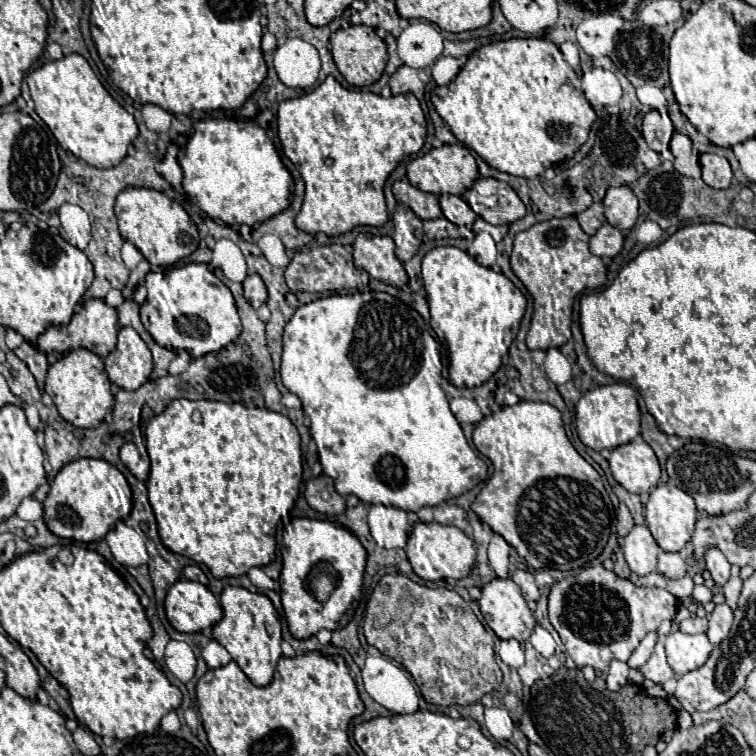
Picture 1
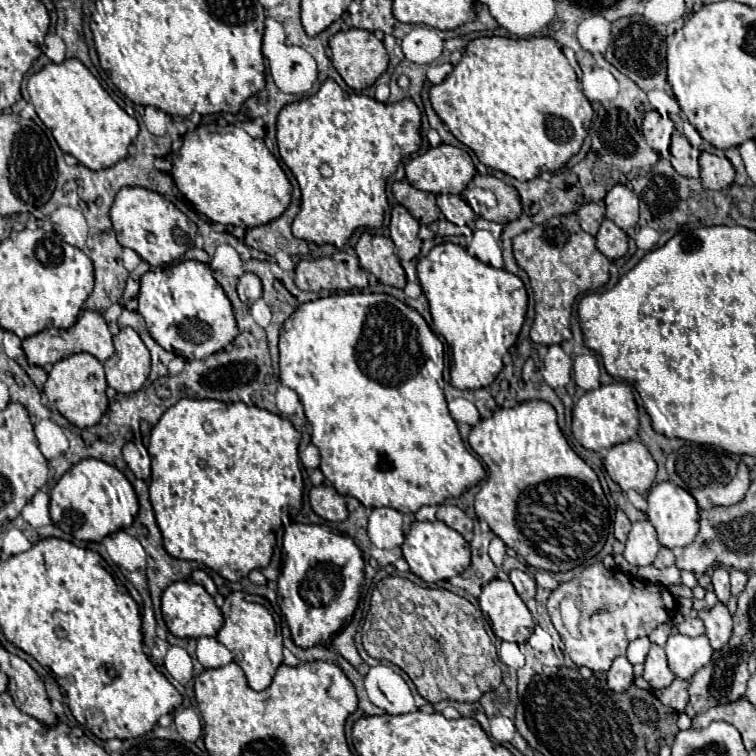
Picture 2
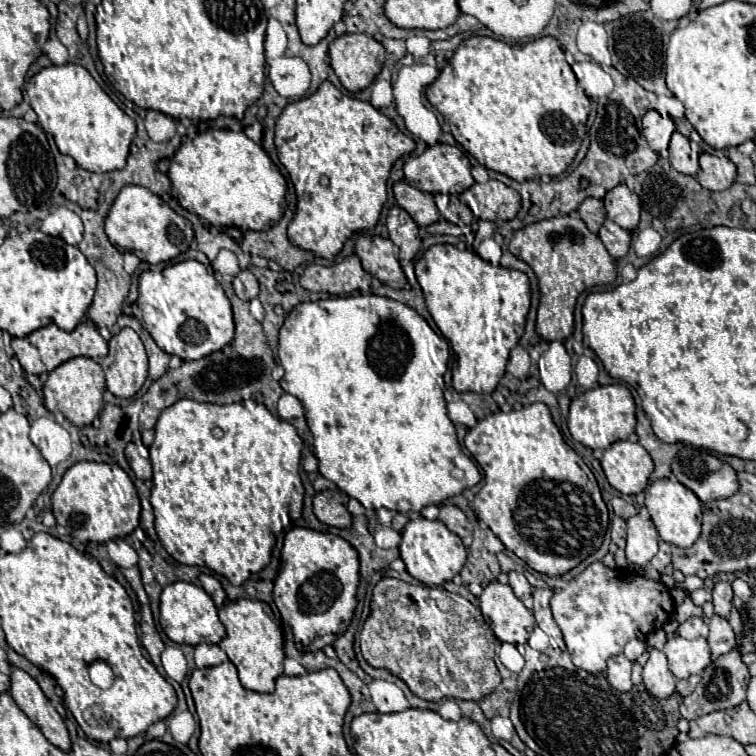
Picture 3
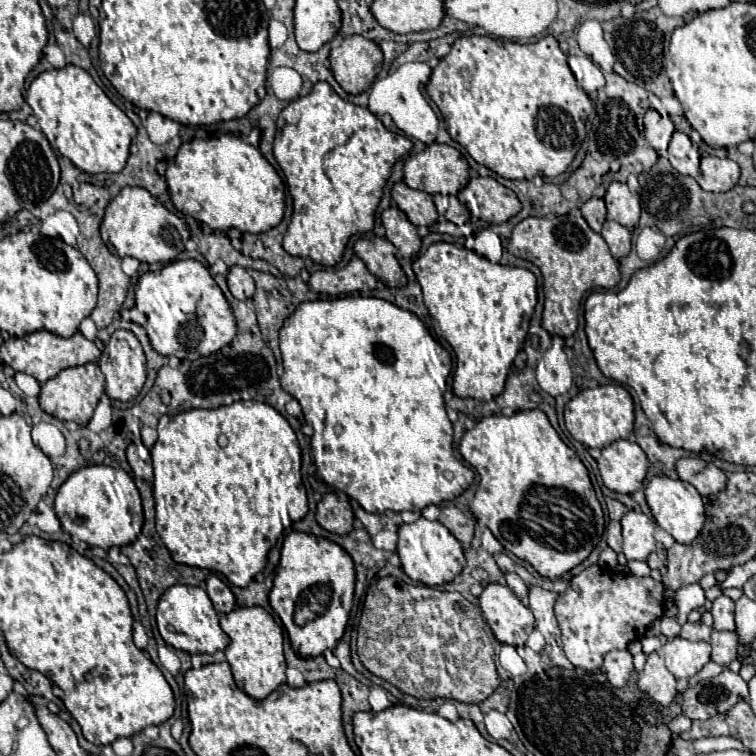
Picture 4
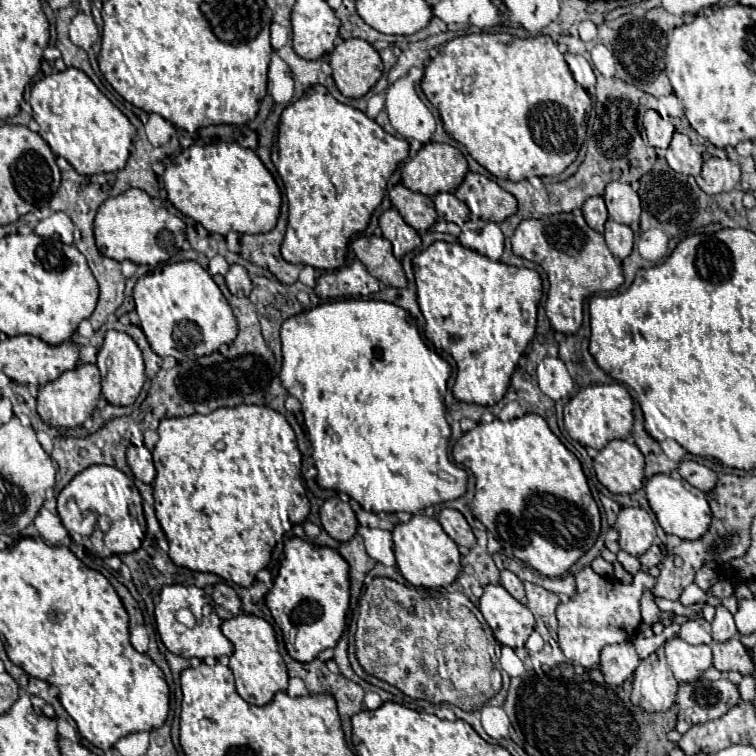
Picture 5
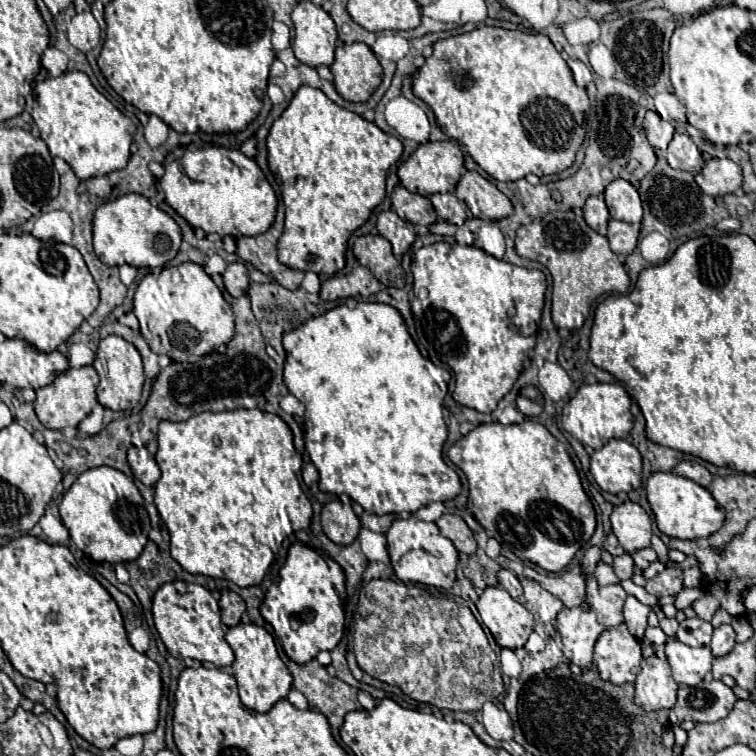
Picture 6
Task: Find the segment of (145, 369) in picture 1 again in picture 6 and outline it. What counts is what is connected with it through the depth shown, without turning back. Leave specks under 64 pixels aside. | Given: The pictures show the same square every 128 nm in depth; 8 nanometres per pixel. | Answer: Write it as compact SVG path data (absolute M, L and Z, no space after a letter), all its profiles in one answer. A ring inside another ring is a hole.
M104 336L98 344L96 350L96 360L94 360L94 368L98 370L100 376L100 384L98 384L98 402L104 408L110 410L130 410L138 404L142 387L145 381L144 370L142 370L142 358L136 350L134 344L130 344L128 340L124 340L122 336Z

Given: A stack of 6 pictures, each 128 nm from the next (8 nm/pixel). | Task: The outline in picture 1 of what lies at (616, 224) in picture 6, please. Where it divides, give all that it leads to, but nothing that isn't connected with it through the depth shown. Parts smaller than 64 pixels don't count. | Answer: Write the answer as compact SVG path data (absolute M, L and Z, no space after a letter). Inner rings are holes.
M604 224L592 238L590 238L590 252L598 258L614 258L620 250L622 250L622 244L624 244L624 238L620 234L618 228L610 226L610 224Z

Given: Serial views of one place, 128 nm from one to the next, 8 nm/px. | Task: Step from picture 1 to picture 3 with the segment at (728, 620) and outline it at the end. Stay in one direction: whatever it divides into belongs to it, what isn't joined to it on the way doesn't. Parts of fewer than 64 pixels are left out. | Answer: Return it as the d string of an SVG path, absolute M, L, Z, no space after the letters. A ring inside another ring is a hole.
M714 614L710 618L710 634L708 634L708 644L710 644L710 650L712 650L712 656L722 656L726 652L730 652L736 644L736 634L734 630L730 628L728 620L722 618L722 616L716 616Z

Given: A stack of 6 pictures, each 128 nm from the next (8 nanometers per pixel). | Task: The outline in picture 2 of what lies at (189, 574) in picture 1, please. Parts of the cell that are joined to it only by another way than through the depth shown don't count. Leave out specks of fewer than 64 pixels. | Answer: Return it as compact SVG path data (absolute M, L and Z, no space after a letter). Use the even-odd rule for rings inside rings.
M194 570L194 572L192 572L192 580L194 580L196 584L204 586L204 588L208 590L208 594L210 594L210 596L216 596L216 594L218 594L218 590L216 590L216 586L214 586L212 578L210 578L204 570Z

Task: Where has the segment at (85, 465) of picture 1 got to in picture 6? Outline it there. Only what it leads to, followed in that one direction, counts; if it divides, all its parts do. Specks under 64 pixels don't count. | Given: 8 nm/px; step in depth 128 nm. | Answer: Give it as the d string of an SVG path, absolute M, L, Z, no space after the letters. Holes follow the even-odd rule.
M98 466L82 472L70 490L64 492L58 508L70 538L74 538L78 548L96 562L114 564L136 560L148 542L150 524L144 510L144 500L132 478L116 468Z

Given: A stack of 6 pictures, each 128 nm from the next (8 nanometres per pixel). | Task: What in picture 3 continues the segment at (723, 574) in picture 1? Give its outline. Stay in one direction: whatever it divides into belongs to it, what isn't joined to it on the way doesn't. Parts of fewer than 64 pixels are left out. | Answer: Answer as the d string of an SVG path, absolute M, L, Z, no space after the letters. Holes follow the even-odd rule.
M720 580L714 584L712 588L712 594L714 594L714 610L716 614L720 614L722 618L728 618L730 610L732 610L732 588L728 582Z

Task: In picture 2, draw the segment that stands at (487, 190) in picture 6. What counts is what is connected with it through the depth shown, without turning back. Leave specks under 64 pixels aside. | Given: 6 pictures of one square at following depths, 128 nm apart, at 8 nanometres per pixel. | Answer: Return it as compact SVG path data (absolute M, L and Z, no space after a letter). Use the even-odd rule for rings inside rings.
M480 174L474 178L474 186L482 188L482 190L492 190L496 194L496 198L498 198L498 206L496 208L486 208L480 214L484 220L508 224L508 222L516 220L522 214L520 196L518 196L516 188L504 184L502 180L498 180L494 176L480 176Z

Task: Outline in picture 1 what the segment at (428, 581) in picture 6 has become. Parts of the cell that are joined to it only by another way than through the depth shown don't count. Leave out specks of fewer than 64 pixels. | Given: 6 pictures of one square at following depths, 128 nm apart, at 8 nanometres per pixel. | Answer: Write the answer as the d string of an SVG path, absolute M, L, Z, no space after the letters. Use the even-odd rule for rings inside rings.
M418 522L412 528L412 534L406 544L408 560L414 568L414 572L424 578L438 582L442 578L466 578L476 562L476 544L472 538L468 538L460 528L456 526L442 526L438 522Z

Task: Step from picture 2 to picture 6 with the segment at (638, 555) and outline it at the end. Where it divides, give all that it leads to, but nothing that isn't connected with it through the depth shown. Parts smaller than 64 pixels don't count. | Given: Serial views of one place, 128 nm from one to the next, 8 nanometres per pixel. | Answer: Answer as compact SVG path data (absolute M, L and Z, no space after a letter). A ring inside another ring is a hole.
M624 502L616 506L610 516L610 522L612 522L612 532L616 534L620 546L628 554L650 546L652 520L640 504Z

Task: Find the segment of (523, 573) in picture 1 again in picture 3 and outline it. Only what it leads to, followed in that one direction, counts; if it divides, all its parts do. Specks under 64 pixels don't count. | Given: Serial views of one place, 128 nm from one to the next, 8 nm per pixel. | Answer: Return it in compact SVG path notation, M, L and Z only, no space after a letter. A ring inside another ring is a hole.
M508 572L508 576L510 576L510 586L512 586L514 594L520 600L528 600L532 596L532 586L526 580L526 576L522 572Z

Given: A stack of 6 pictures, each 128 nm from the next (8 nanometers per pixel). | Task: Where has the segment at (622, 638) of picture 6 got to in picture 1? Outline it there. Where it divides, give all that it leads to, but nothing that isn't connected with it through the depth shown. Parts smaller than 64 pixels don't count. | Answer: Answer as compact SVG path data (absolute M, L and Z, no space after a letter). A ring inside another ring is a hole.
M612 660L608 676L606 676L606 684L612 692L618 692L622 686L628 684L628 664L620 662L620 660Z

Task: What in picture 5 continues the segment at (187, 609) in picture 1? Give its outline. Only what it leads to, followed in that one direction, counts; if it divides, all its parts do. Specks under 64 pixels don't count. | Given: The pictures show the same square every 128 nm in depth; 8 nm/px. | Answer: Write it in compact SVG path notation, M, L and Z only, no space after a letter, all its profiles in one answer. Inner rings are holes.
M174 584L174 586L164 586L162 588L162 596L156 604L156 610L154 610L154 616L156 616L156 628L158 628L158 634L164 642L164 646L182 656L182 658L220 658L220 656L230 656L232 654L232 642L220 632L220 624L222 620L218 618L216 610L214 610L214 604L212 604L212 598L202 590L202 588L196 588L196 586L182 586L182 584ZM180 608L190 608L192 614L196 616L196 626L194 628L186 628L184 624L180 624L176 620L176 612Z

